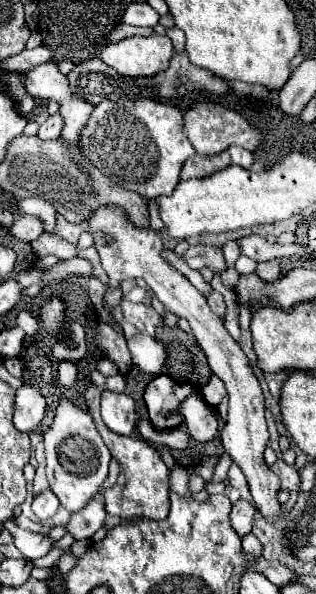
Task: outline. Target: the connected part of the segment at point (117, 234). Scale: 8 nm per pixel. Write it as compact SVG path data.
M105 206L95 210L89 218L89 232L95 238L95 248L101 256L101 264L109 274L109 280L111 280L109 286L115 288L127 278L143 278L169 312L185 318L191 324L193 336L197 338L197 344L201 346L201 350L207 354L213 374L217 374L225 382L225 388L229 392L229 416L227 416L225 428L221 430L221 444L225 442L223 452L229 454L231 460L241 466L243 474L247 476L249 490L259 512L267 520L279 518L279 502L277 502L279 478L267 468L263 460L263 450L269 440L269 432L263 416L265 412L263 392L249 368L247 356L241 352L239 344L225 330L223 320L211 312L211 308L207 306L207 298L181 272L177 272L171 264L167 264L161 258L163 242L159 232L135 228L135 224L123 216L123 210L115 206Z

